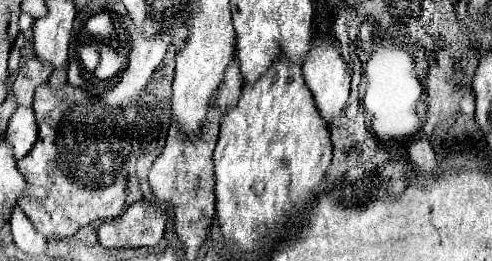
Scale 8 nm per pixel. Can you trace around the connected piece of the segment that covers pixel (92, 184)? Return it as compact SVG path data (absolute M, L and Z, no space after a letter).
M48 84L40 86L34 96L34 112L38 120L38 142L18 162L18 170L26 180L26 196L18 202L28 220L46 240L66 240L96 220L116 218L124 210L126 200L126 176L124 162L130 154L130 136L126 132L126 120L120 108L106 108L86 90L64 84L60 90L52 90Z

